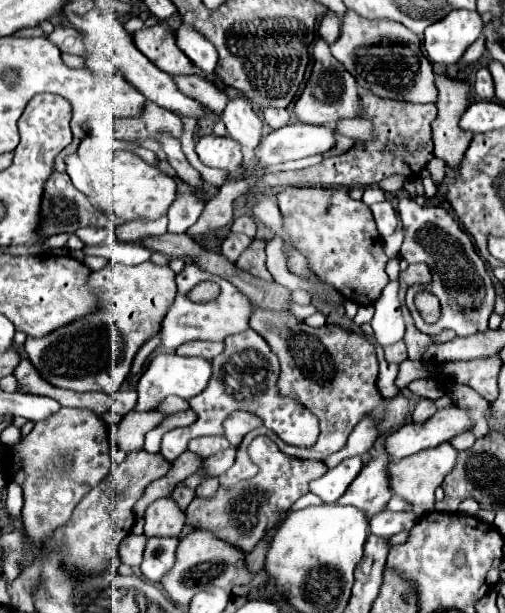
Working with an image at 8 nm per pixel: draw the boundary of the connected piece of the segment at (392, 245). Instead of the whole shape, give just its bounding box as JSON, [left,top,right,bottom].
[383,226,405,258]

